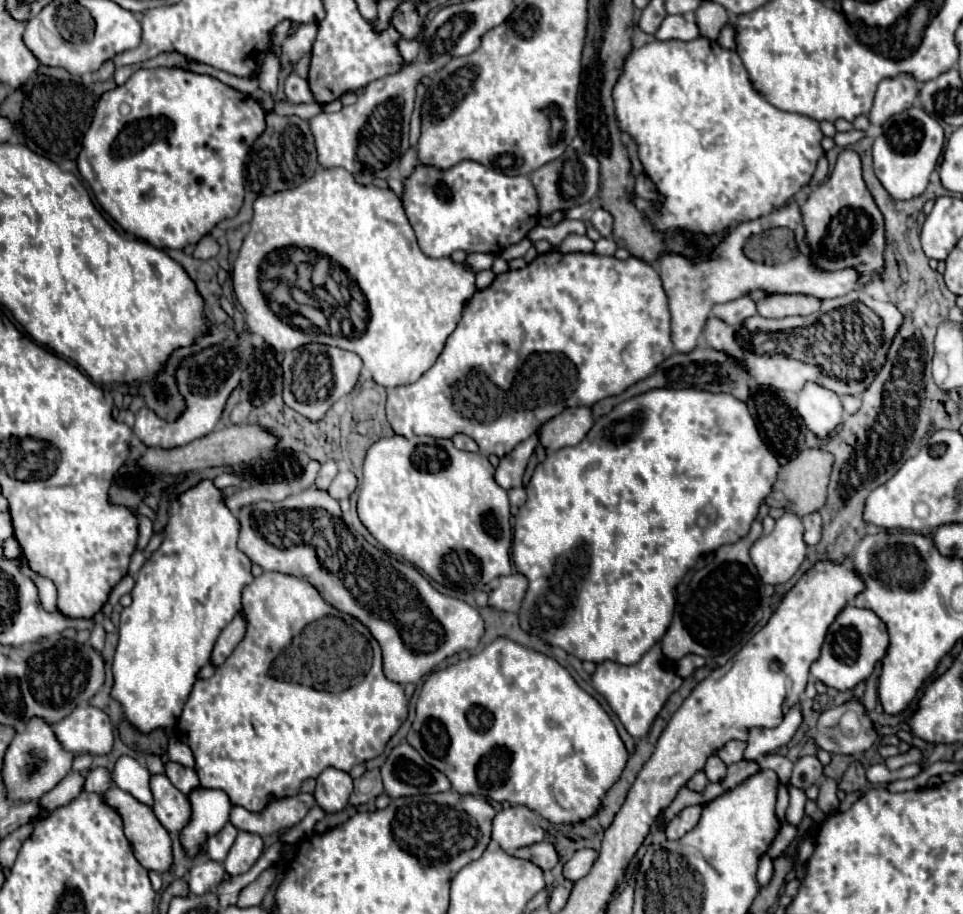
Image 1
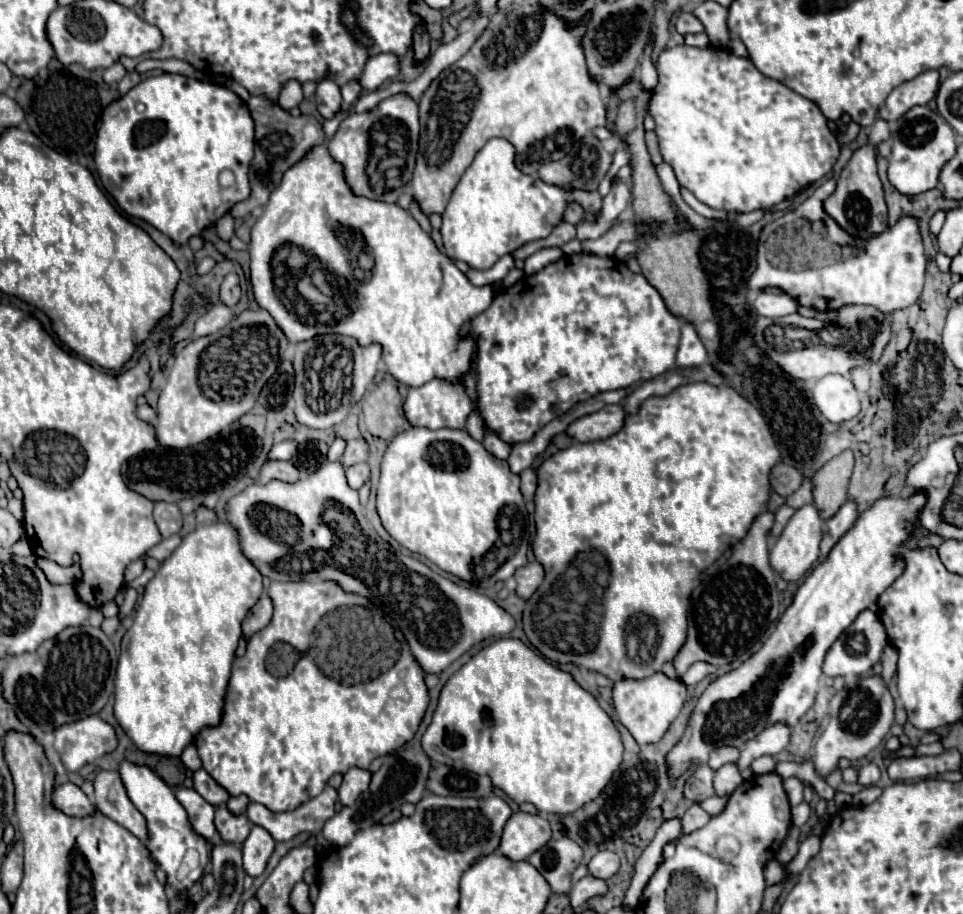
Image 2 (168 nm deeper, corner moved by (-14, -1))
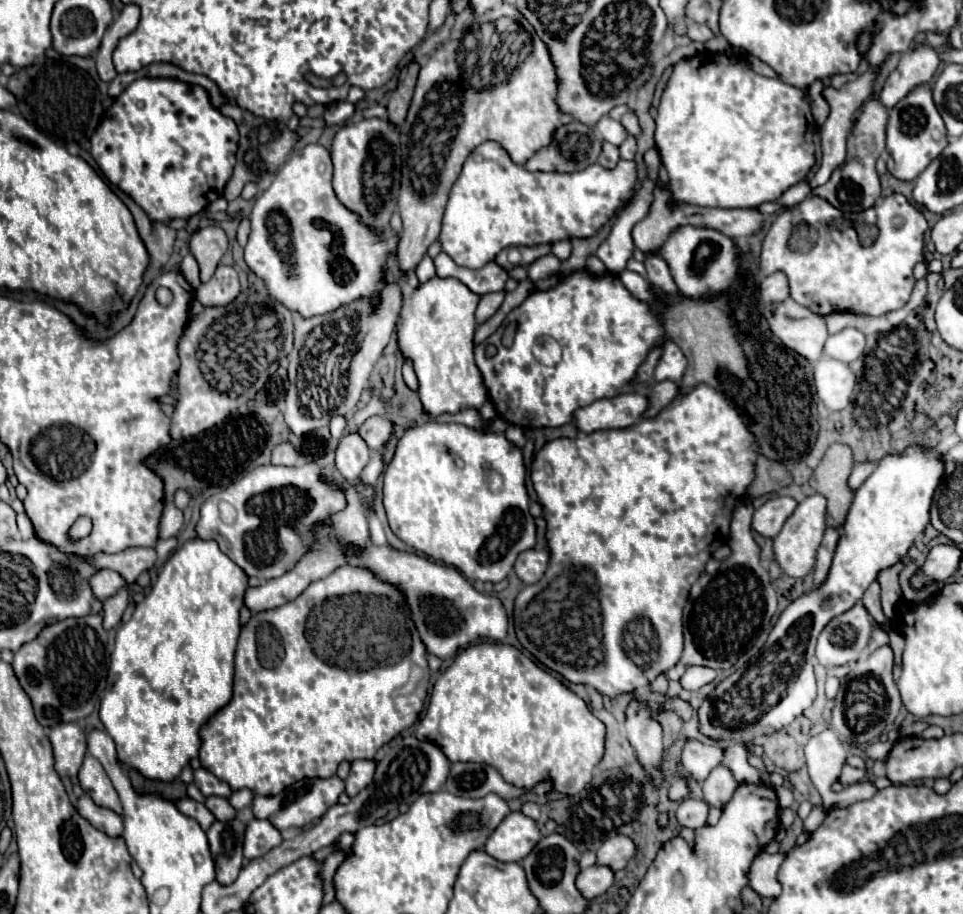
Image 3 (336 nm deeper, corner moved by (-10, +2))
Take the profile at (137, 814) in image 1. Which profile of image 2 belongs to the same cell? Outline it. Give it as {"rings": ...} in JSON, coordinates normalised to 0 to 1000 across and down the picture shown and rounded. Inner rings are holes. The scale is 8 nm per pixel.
{"rings":[[[103,842],[97,851],[97,860],[101,884],[148,919],[148,915],[153,915],[153,906],[148,906],[148,893],[144,893],[136,875],[132,875],[132,867],[128,867],[128,858],[124,858],[124,845]]]}

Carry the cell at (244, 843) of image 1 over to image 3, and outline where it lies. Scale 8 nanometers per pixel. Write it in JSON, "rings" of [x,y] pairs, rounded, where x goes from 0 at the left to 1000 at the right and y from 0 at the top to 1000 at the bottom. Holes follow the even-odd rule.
{"rings":[[[263,896],[256,903],[254,909],[254,922],[252,922],[252,935],[254,940],[263,942],[273,938],[277,931],[281,931],[283,927],[288,927],[294,920],[292,911],[279,900],[279,898],[271,898],[271,896]]]}

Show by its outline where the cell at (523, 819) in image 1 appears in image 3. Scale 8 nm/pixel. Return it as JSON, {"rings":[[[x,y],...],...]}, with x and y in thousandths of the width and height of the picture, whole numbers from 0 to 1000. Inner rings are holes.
{"rings":[[[541,887],[529,889],[504,922],[504,931],[518,942],[541,942],[562,918],[558,900]]]}

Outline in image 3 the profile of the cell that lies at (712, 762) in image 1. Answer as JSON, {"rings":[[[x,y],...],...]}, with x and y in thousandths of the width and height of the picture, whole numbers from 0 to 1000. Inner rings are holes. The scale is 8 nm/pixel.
{"rings":[[[753,837],[742,839],[730,857],[730,870],[732,870],[734,881],[751,883],[761,872],[765,859],[767,857],[763,854],[761,846]]]}

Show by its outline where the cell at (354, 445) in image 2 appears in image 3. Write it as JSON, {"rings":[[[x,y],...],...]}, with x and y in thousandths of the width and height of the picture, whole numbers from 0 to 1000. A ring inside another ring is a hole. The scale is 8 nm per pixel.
{"rings":[[[385,456],[375,465],[373,476],[377,478],[377,482],[381,482],[381,489],[385,493],[391,493],[406,476],[406,461],[402,456]]]}

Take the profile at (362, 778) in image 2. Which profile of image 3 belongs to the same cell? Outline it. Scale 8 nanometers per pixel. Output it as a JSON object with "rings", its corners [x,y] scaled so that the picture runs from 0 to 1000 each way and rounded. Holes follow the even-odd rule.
{"rings":[[[379,830],[367,833],[364,844],[362,844],[360,852],[358,852],[358,868],[362,872],[367,872],[373,865],[377,865],[385,857],[387,846],[389,846],[389,835],[387,833],[379,833]]]}

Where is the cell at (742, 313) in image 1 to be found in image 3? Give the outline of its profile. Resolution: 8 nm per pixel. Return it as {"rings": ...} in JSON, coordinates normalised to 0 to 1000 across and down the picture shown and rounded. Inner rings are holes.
{"rings":[[[803,299],[790,307],[790,327],[794,332],[811,332],[817,325],[819,325],[819,312],[813,299]]]}

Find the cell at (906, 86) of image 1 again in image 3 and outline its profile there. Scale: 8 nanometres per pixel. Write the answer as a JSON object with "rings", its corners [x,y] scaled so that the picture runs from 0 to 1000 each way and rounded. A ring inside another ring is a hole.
{"rings":[[[950,51],[950,56],[940,58],[915,100],[915,108],[913,108],[915,115],[921,119],[929,117],[950,95],[965,91],[973,73],[975,73],[975,62],[965,51]]]}

